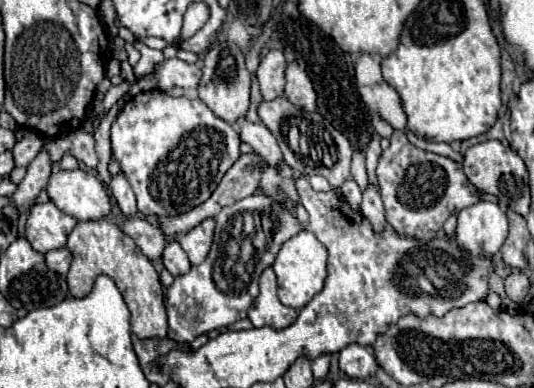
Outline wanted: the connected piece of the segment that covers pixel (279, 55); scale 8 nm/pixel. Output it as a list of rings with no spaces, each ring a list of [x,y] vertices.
[[[272,49],[262,57],[260,67],[256,71],[256,77],[260,81],[260,91],[262,91],[262,97],[266,101],[284,97],[286,69],[288,69],[288,59],[284,57],[282,51]]]

